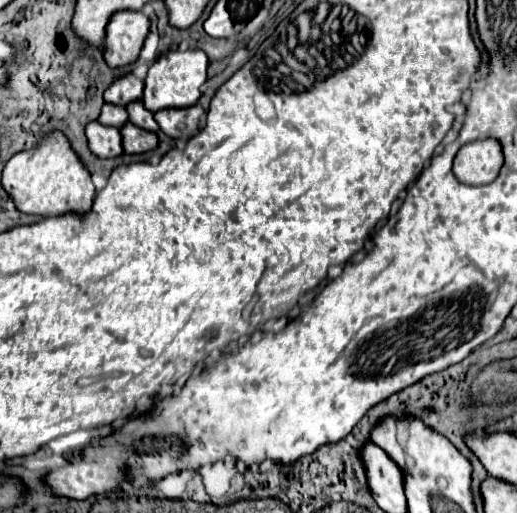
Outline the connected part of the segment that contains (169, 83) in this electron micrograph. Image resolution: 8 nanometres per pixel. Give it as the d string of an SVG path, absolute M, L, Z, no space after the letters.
M187 49L187 51L167 51L165 55L159 55L157 61L149 67L147 77L143 81L143 103L149 111L159 111L167 107L189 107L193 105L201 91L199 87L205 83L207 77L207 65L209 59L201 49Z

